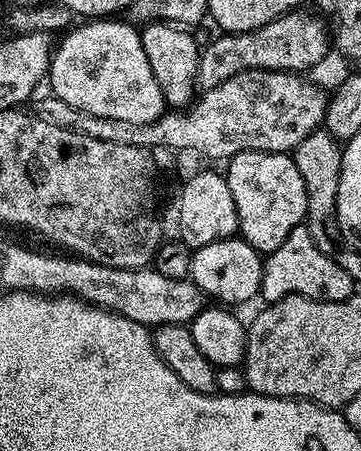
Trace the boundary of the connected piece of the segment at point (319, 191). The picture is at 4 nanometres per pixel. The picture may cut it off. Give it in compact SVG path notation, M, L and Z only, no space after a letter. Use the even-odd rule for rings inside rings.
M321 127L316 129L302 143L298 143L291 154L298 167L298 175L302 175L302 183L306 187L306 212L304 221L310 231L310 239L318 247L318 251L332 255L337 251L342 234L338 223L338 179L340 178L340 155L342 149L336 138Z

